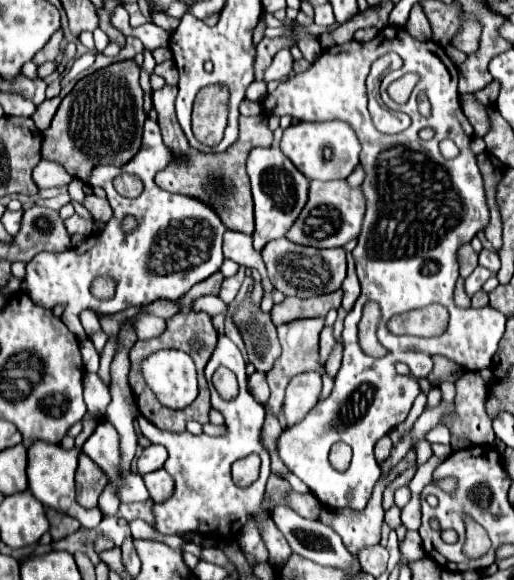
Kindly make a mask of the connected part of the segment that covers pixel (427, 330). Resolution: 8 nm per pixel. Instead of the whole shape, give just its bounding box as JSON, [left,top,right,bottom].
[387,304,447,336]

